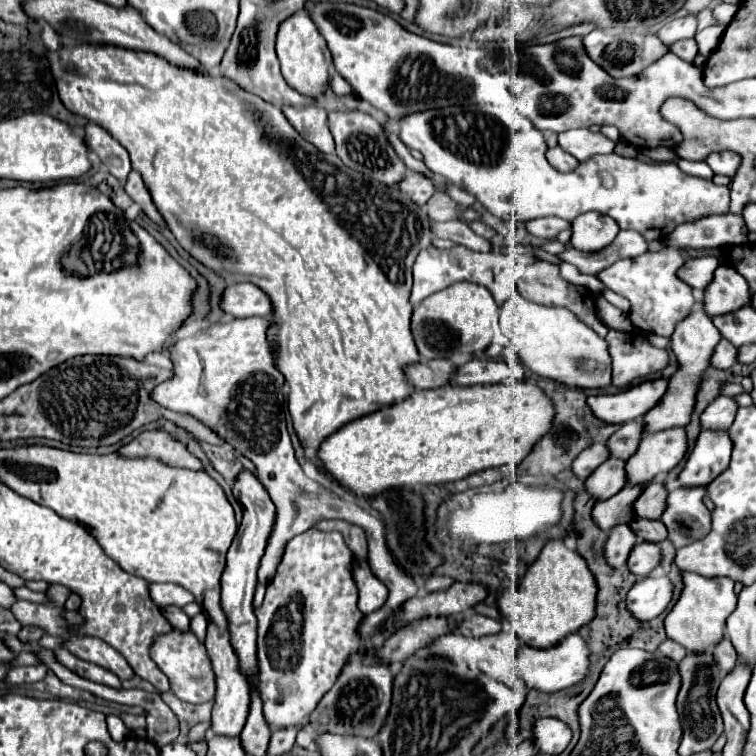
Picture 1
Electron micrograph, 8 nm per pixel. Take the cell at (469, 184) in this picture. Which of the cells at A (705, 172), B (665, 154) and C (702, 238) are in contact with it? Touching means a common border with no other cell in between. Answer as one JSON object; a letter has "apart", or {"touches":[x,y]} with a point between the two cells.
{"A":{"touches":[691,174]},"B":{"touches":[658,161]},"C":{"touches":[696,219]}}

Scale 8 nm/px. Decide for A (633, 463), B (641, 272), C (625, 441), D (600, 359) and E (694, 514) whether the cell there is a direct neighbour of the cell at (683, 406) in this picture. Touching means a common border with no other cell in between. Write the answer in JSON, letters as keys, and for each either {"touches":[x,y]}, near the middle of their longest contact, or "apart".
{"A":{"touches":[664,428]},"B":{"touches":[679,322]},"C":{"touches":[644,425]},"D":"apart","E":"apart"}

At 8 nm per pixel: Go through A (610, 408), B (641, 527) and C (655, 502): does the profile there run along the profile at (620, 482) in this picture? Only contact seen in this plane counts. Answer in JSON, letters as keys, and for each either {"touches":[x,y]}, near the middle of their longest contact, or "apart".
{"A":"apart","B":"apart","C":"apart"}

